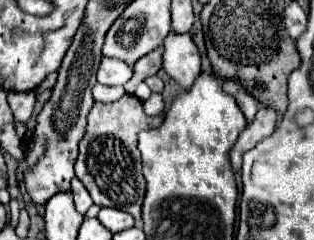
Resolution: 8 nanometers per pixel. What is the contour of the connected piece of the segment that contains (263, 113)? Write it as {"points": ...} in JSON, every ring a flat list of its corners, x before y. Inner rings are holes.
{"points":[[261,106,257,110,253,122,247,122,245,130,239,134,239,140,231,150,231,164,233,164,237,182,239,182,239,176,241,176,241,158,243,158,243,154,253,150,253,146,257,146,259,140,271,136,273,130,275,130,275,124,277,124,277,112,269,110,267,106]]}

